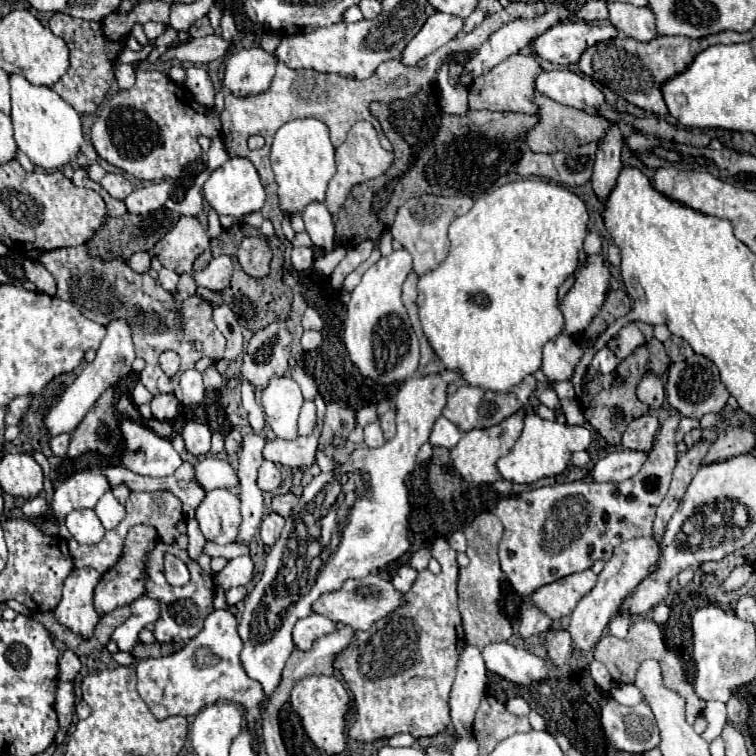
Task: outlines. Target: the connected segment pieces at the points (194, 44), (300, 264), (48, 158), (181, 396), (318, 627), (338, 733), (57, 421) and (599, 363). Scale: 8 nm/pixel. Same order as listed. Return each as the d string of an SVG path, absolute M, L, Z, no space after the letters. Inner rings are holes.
M205 35L195 37L183 47L171 47L167 49L157 61L191 61L191 63L209 63L219 57L223 57L229 49L229 43L223 41L219 35Z
M293 247L291 251L291 263L295 267L295 271L305 271L313 265L315 253L311 247Z
M13 73L11 83L11 121L17 147L31 159L31 163L43 169L59 169L77 157L83 141L81 115L67 105L51 87L35 87L23 75Z
M195 369L186 370L180 375L179 386L174 395L183 405L197 405L203 401L203 379Z
M309 615L309 617L303 617L295 623L293 627L293 643L297 649L301 651L307 651L311 649L313 641L321 635L327 635L335 631L335 625L333 621L329 621L327 617L323 615Z
M309 675L295 683L291 691L291 705L297 711L297 715L303 721L303 729L309 735L309 739L323 749L327 755L337 755L345 749L345 713L347 713L347 703L349 703L349 693L343 687L341 681L335 677L325 677L325 675Z
M113 319L107 325L107 335L101 341L95 359L79 373L79 377L63 391L63 395L53 403L53 407L49 409L49 413L43 419L43 431L53 437L57 433L71 433L79 421L85 417L85 413L91 409L91 405L99 399L99 395L115 385L119 379L127 377L131 373L131 363L135 361L135 349L133 349L133 341L131 341L131 327L125 319Z
M605 345L595 353L595 357L593 357L591 365L589 365L589 373L591 375L595 375L595 373L611 373L611 371L615 371L615 367L619 363L621 363L621 359Z

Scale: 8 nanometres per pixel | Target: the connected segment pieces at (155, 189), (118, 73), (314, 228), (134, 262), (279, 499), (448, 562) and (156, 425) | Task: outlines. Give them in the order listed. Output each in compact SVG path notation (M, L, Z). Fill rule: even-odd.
M153 183L149 187L141 187L135 189L127 199L125 205L129 209L129 213L137 213L137 215L149 215L151 211L159 209L165 205L165 201L169 199L169 183Z
M115 65L115 81L119 89L127 89L135 83L135 69L131 65Z
M309 203L303 211L301 217L305 221L305 229L311 235L313 245L323 247L325 251L333 251L335 249L335 231L333 231L333 221L331 221L331 213L327 211L325 203Z
M141 251L141 253L131 255L131 259L129 259L127 263L129 263L129 267L131 267L133 271L143 273L143 271L147 271L147 269L149 269L149 261L151 261L151 255L149 255L147 251Z
M289 491L287 495L275 495L271 509L273 509L275 513L279 513L281 517L287 517L287 515L291 515L295 503L299 503L299 497Z
M437 539L431 547L433 557L441 565L441 573L433 575L431 571L421 571L411 585L411 589L403 595L407 603L399 607L399 611L391 611L391 615L373 623L367 631L357 631L351 645L343 649L335 659L335 669L341 671L345 683L349 685L355 709L349 719L349 737L359 741L377 741L389 739L397 733L411 733L415 739L433 737L451 723L449 719L449 691L455 681L457 661L465 647L465 635L461 625L461 615L457 609L457 551L449 547L447 539Z
M149 419L149 427L151 431L155 431L161 437L171 437L173 433L173 425L169 421L157 421L157 419Z

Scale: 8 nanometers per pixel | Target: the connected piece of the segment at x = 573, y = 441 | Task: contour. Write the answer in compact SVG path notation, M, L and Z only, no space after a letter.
M527 415L521 437L515 447L497 461L497 469L503 479L513 483L535 483L543 477L559 475L565 471L573 451L585 451L591 443L591 433L579 425L567 425L559 421L547 421L539 415Z

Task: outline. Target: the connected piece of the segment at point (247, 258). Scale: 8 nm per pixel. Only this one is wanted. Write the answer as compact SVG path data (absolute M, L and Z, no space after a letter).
M247 237L237 251L243 271L251 277L265 277L269 273L271 249L263 237Z

